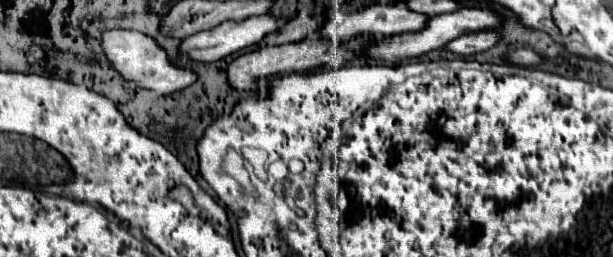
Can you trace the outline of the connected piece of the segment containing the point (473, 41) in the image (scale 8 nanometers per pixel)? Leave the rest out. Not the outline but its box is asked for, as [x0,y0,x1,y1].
[446,31,500,55]

